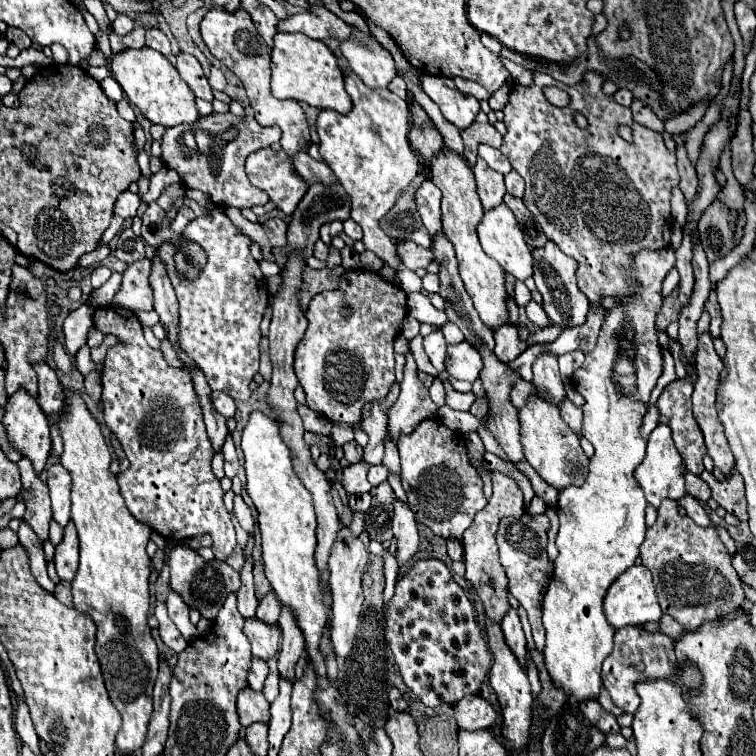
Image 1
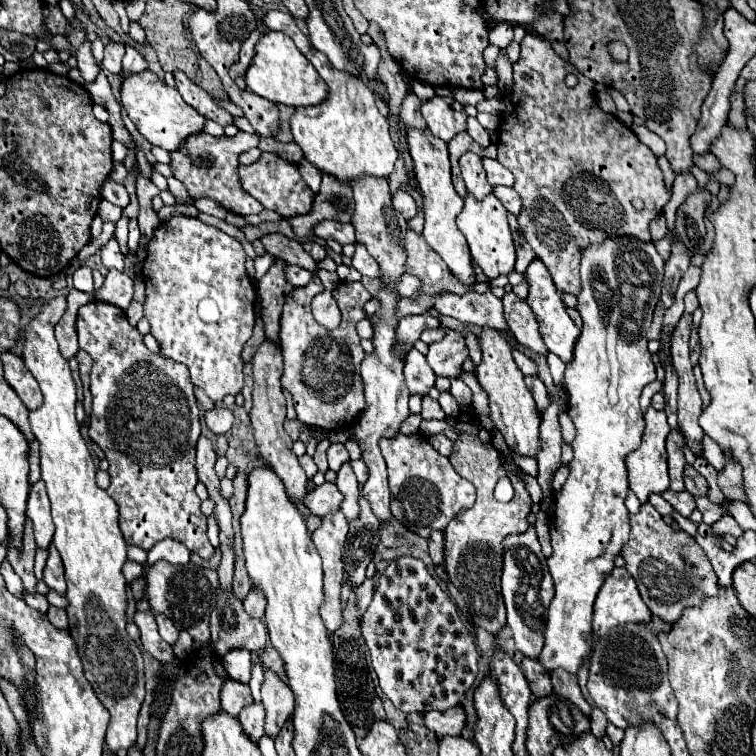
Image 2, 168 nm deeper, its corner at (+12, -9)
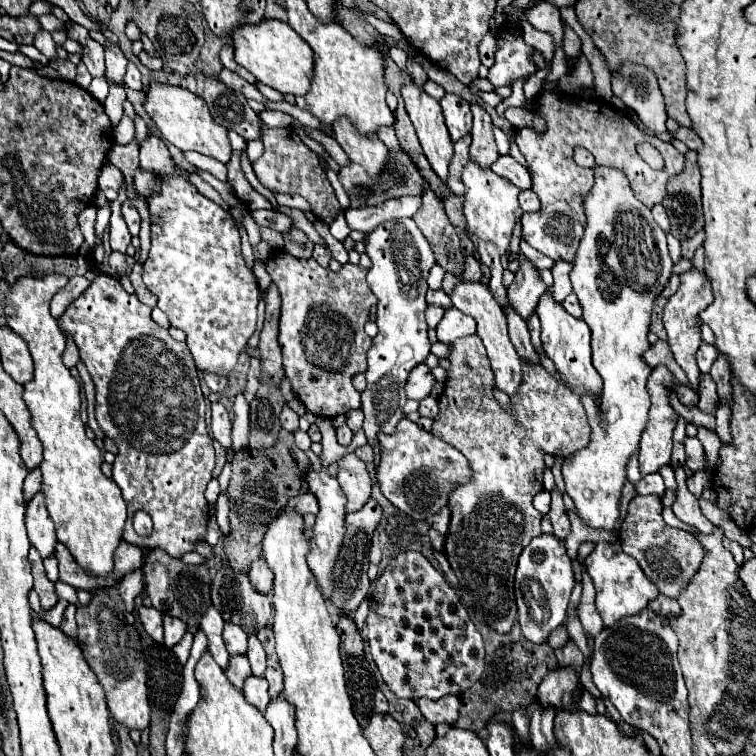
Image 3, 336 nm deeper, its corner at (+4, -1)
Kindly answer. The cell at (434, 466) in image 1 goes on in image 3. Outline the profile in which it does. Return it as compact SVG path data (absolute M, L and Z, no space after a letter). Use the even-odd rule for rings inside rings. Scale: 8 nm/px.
M406 417L396 425L396 433L380 435L380 461L374 471L384 497L394 507L420 521L430 521L434 513L448 505L450 491L470 479L468 461L452 445L420 429Z

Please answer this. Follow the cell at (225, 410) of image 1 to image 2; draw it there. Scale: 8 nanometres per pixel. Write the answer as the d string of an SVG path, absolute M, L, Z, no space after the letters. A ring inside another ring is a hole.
M214 407L210 411L204 413L204 419L206 419L206 425L212 433L220 435L220 433L228 433L232 423L234 423L234 415L230 413L230 409L226 407Z

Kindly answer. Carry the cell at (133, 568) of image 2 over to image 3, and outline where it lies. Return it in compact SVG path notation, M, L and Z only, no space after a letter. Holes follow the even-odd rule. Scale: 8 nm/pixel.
M132 571L132 573L128 573L120 581L118 593L120 593L120 597L122 597L124 605L126 605L126 611L134 609L134 599L136 599L136 595L142 593L142 589L144 589L144 575L142 575L142 571Z

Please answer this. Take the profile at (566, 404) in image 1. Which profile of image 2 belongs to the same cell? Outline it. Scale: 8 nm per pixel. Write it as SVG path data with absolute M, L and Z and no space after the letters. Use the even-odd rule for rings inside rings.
M524 377L524 379L526 379L528 389L530 389L532 395L534 395L534 401L536 401L536 407L538 407L540 415L544 415L546 409L548 409L548 405L550 405L550 401L548 401L548 391L546 391L544 383L542 383L538 377Z

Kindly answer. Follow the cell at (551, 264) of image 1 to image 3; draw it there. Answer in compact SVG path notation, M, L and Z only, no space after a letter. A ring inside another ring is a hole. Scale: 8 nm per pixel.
M546 293L540 299L536 311L538 311L540 323L542 323L540 337L542 337L544 351L546 351L548 359L552 359L552 363L554 363L556 371L560 373L562 381L566 383L566 387L572 393L576 393L578 397L590 395L598 403L602 379L600 379L600 375L596 373L596 369L592 367L592 361L590 361L590 329L588 329L588 325L582 319L572 317L560 303L556 303L552 299L550 293Z

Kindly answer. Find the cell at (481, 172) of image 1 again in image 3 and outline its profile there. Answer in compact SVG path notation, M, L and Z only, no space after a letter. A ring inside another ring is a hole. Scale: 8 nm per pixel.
M472 103L472 117L474 117L474 127L472 127L472 145L470 145L470 157L480 163L482 167L490 167L498 159L498 147L494 143L494 133L492 133L492 119L488 111Z

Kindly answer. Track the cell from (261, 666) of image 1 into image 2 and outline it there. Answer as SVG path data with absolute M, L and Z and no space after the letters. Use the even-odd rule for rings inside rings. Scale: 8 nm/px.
M234 649L228 655L222 657L224 669L228 671L228 675L240 683L248 683L250 681L250 671L252 671L252 657L246 649Z

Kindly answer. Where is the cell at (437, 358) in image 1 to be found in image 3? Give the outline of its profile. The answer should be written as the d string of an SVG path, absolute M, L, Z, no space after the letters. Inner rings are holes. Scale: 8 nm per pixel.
M420 363L420 365L416 365L416 369L412 369L412 373L410 373L410 377L408 377L406 385L404 385L406 397L408 399L418 399L418 401L424 399L424 397L430 395L434 383L436 381L430 375L430 369L424 363Z

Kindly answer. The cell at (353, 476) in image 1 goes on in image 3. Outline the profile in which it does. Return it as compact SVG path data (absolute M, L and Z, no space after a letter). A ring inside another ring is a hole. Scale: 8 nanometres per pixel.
M304 493L304 495L296 495L292 497L292 501L288 501L286 505L286 511L296 511L296 513L318 513L318 503L316 503L316 497L312 493Z

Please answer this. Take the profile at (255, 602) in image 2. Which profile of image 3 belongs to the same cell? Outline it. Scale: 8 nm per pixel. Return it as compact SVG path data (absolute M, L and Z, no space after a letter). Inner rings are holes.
M262 557L256 559L256 561L252 561L252 567L250 567L248 575L250 575L250 581L256 587L256 591L260 591L264 595L268 595L272 591L274 573L272 573L272 569L268 567L268 563Z

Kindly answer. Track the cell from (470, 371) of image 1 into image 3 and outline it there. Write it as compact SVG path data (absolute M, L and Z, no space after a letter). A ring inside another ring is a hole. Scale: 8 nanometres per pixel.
M448 307L444 311L442 321L436 327L438 341L442 341L446 345L452 343L458 337L466 337L466 335L472 335L472 333L476 333L476 321L456 307Z

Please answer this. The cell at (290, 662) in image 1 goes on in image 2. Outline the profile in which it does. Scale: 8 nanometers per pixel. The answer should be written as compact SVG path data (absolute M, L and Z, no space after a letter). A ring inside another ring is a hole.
M264 669L262 703L266 709L264 729L270 737L276 737L294 711L294 693L282 679L276 677L276 673L272 673L272 669Z

